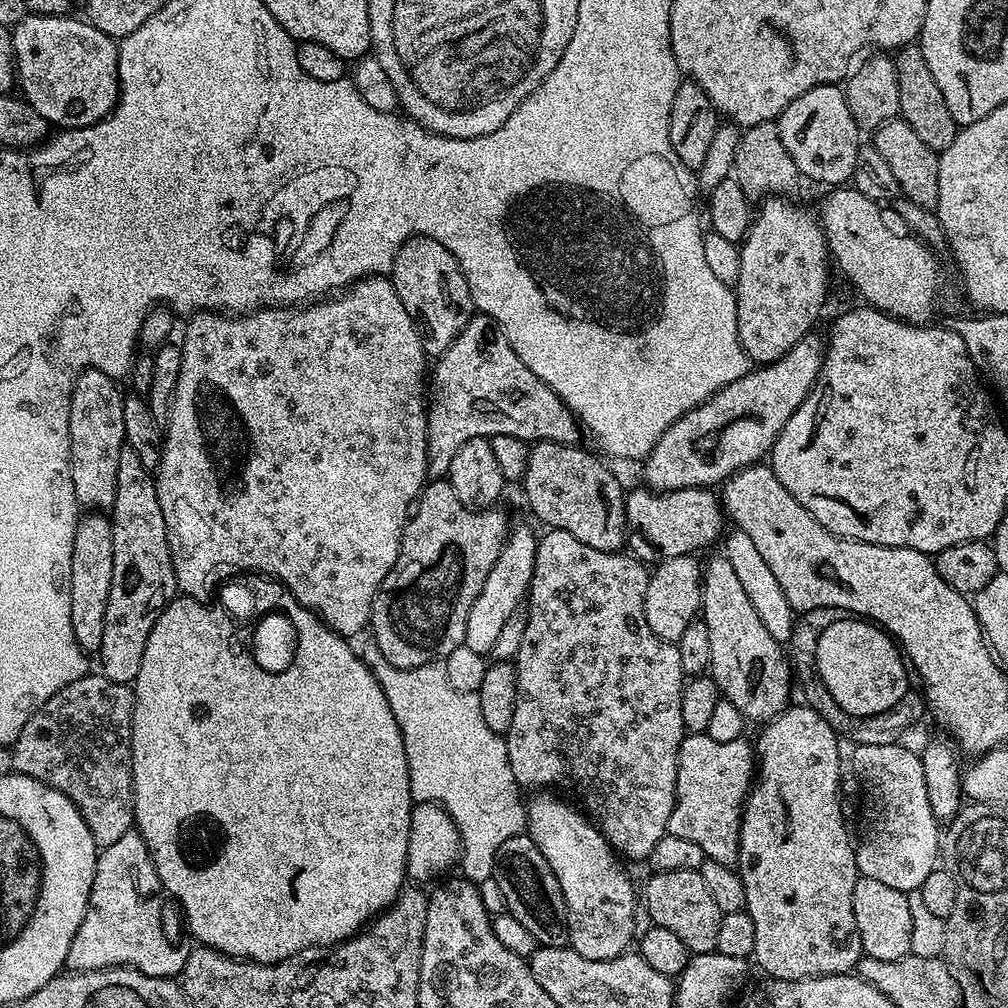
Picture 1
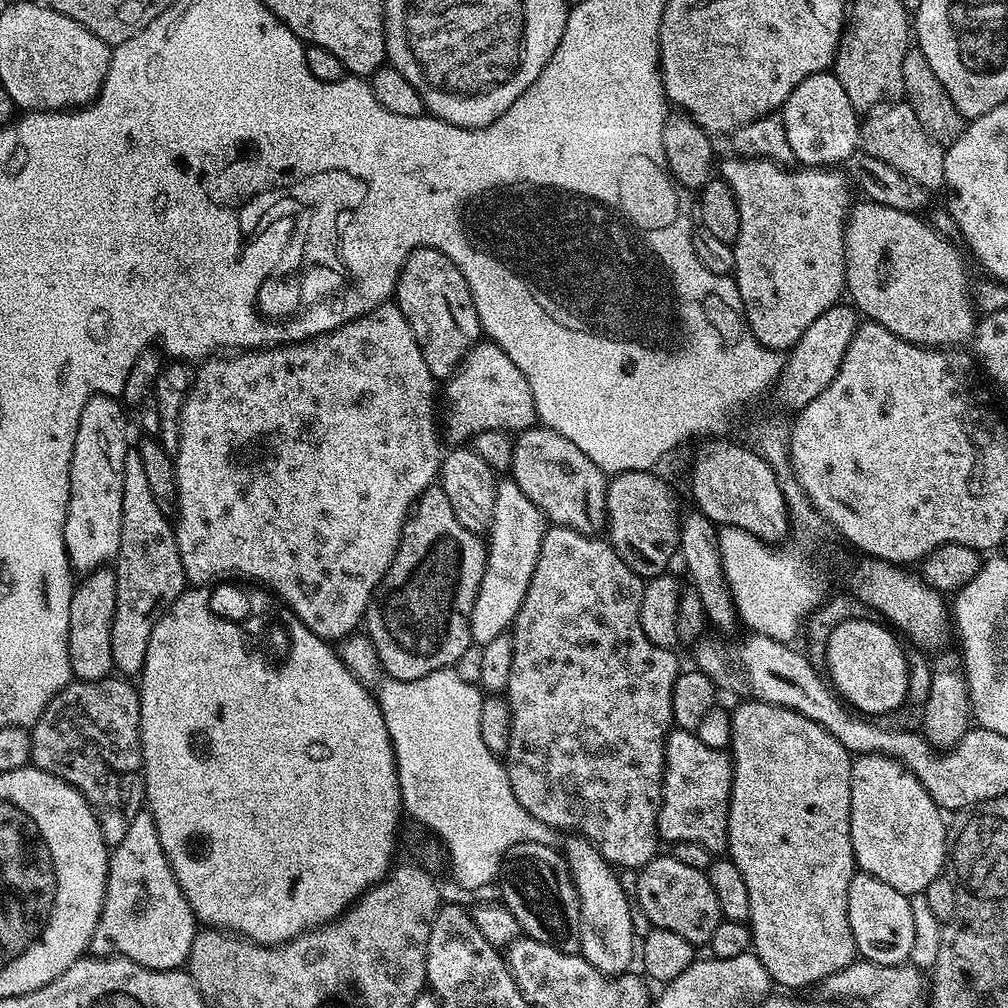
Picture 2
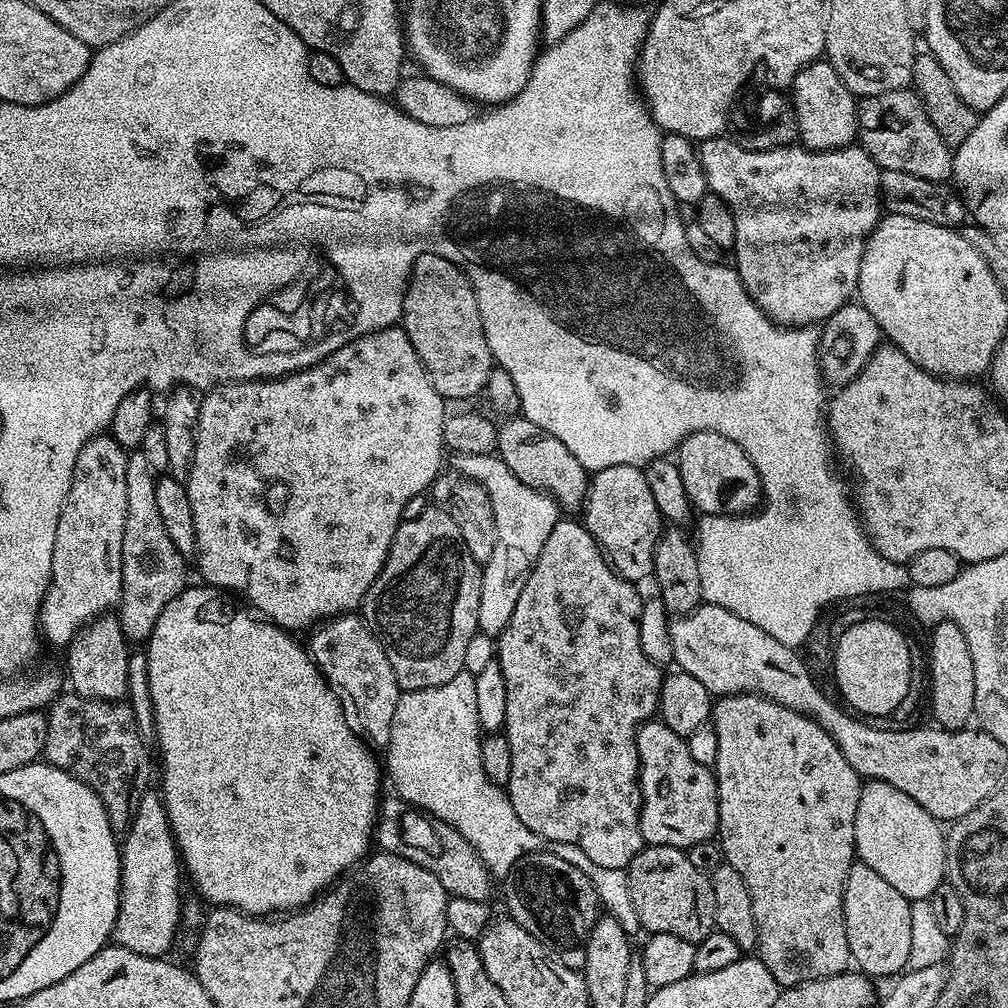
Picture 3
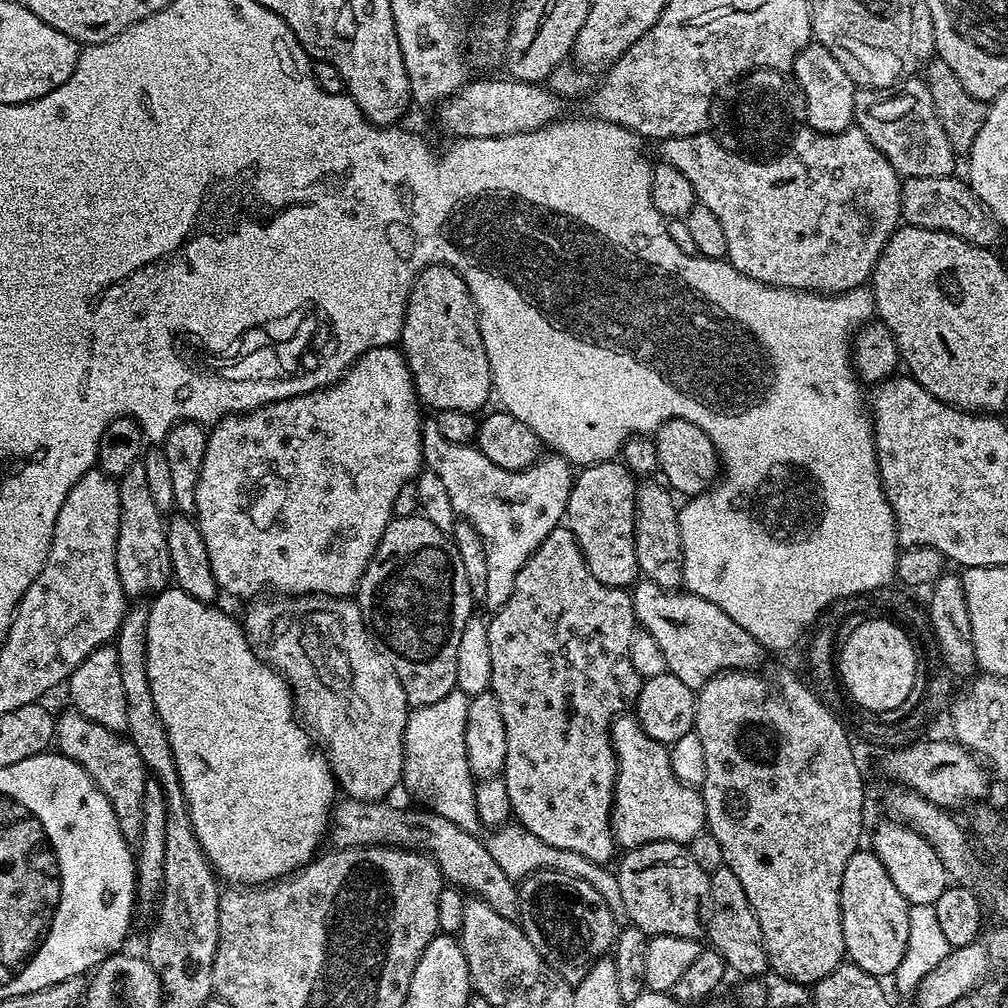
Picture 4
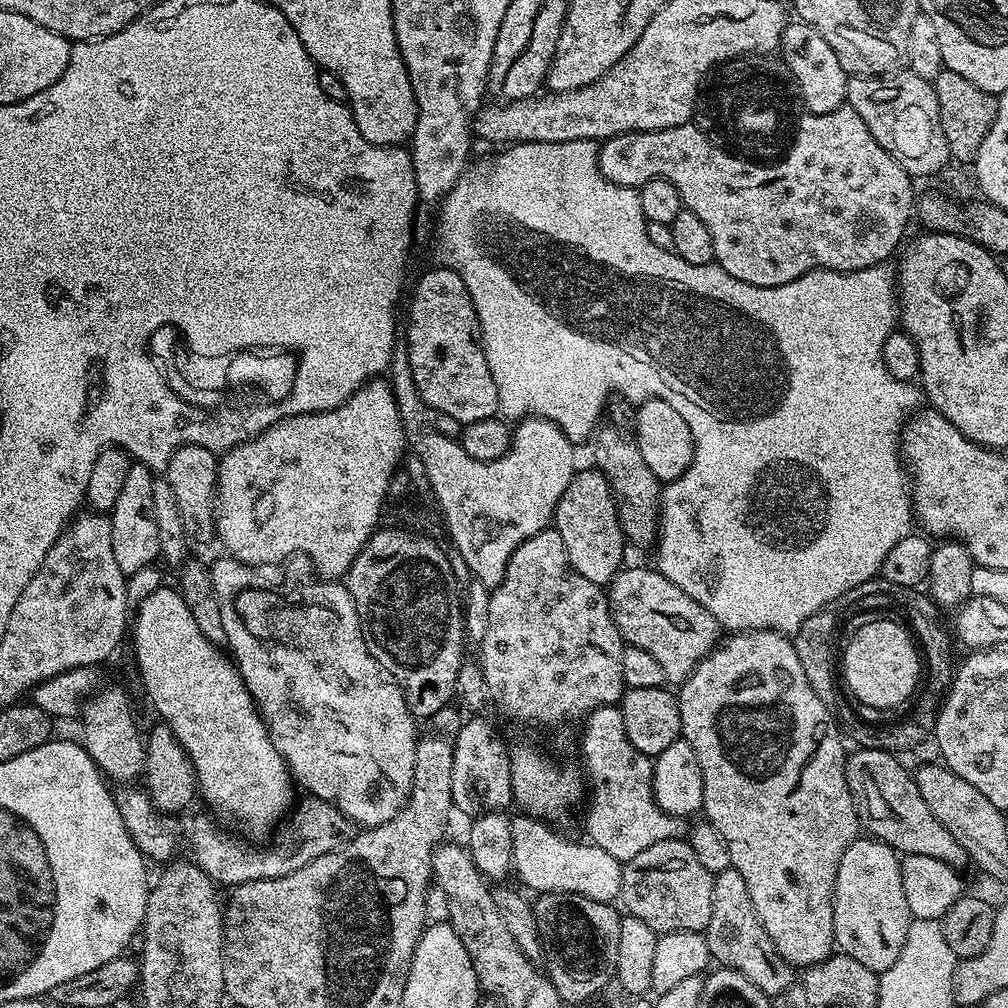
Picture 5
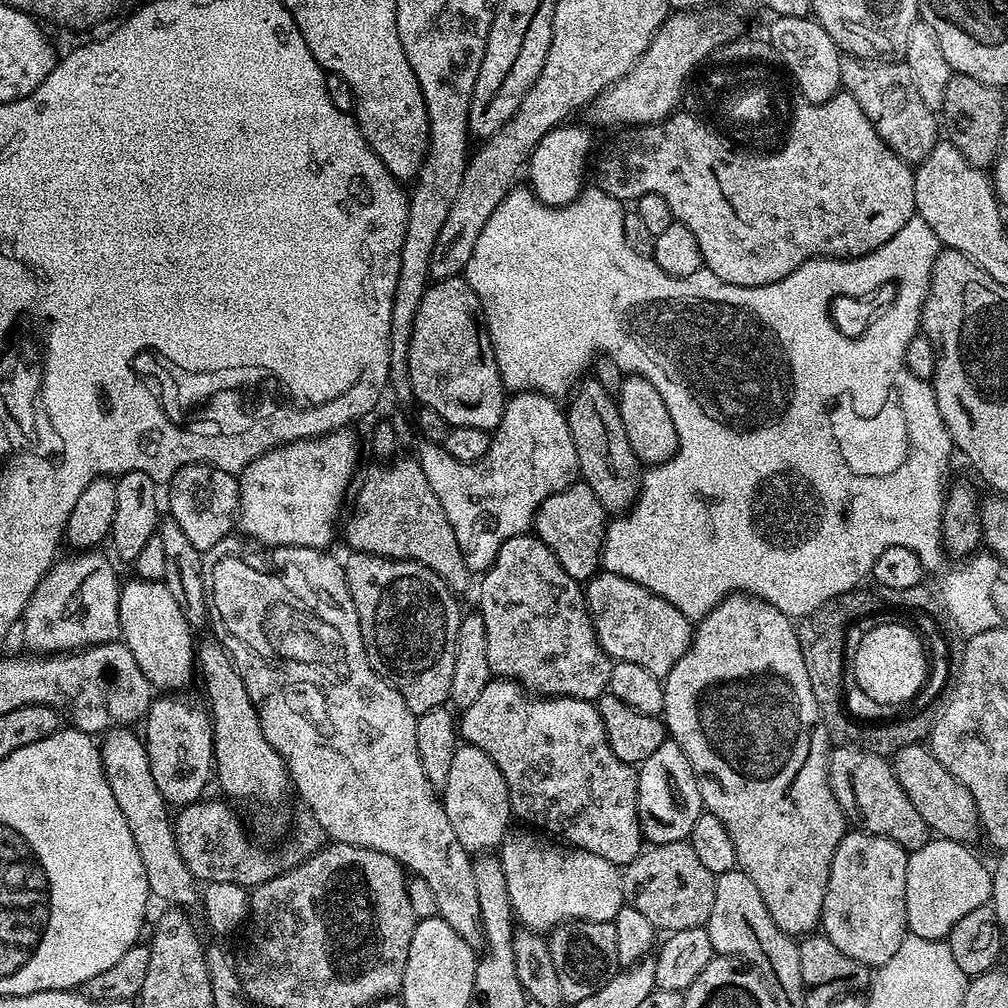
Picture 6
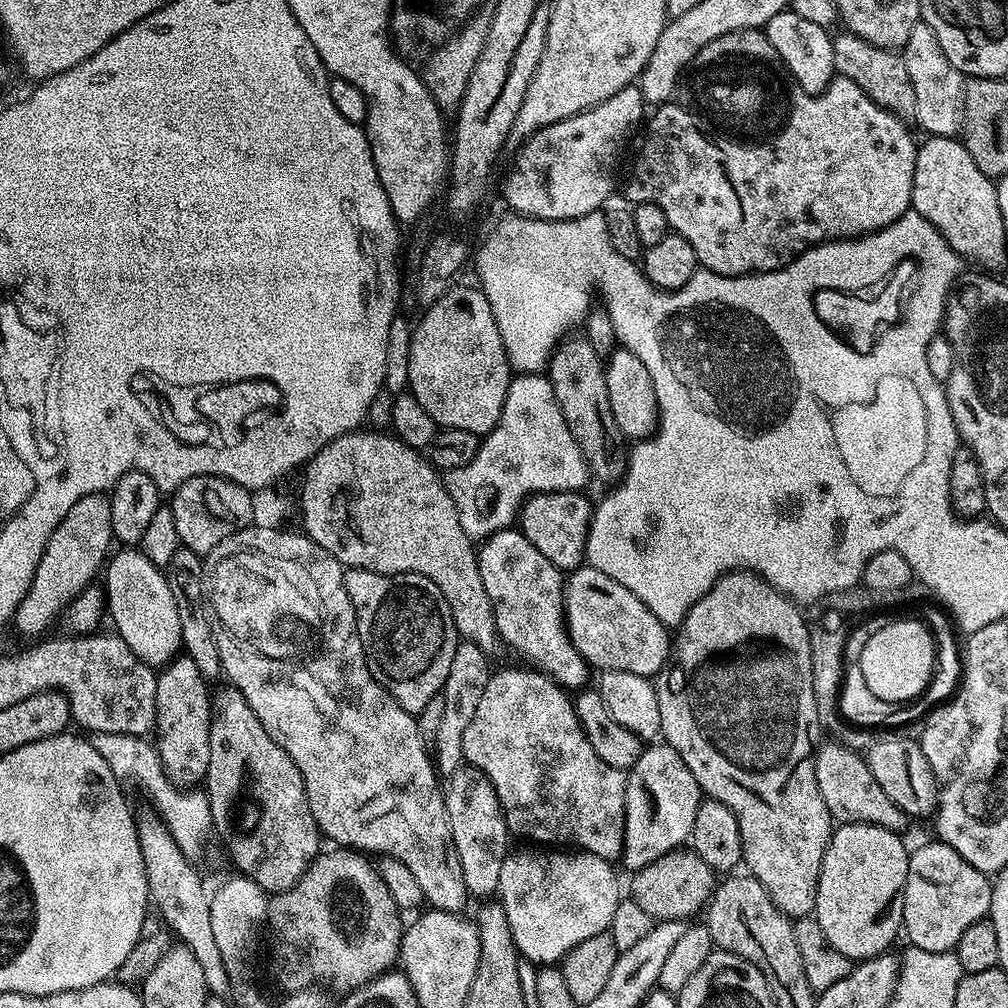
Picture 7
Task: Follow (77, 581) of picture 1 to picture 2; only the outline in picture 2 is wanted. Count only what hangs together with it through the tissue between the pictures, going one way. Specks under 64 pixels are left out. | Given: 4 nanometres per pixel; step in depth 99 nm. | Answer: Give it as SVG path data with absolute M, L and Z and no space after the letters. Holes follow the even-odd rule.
M111 567L96 568L75 585L70 598L68 657L76 680L106 680L113 675L110 630L114 630L116 574Z

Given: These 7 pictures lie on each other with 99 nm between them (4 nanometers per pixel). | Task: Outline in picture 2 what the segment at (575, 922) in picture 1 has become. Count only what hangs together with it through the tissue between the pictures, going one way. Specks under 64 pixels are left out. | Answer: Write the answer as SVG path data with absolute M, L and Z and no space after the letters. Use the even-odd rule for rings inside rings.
M569 835L563 841L562 855L568 863L580 899L579 955L604 976L625 975L631 969L628 967L632 960L634 964L634 953L638 948L638 939L632 929L633 905L629 893L621 886L613 865L604 860L602 854L598 854L596 848L584 837Z

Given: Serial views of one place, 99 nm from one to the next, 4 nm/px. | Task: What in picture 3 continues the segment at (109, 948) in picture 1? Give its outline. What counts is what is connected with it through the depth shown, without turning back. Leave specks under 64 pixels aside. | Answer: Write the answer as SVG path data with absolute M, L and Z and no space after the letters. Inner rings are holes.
M145 791L136 807L132 824L122 836L120 905L112 940L119 947L134 950L134 954L164 958L169 955L168 951L176 940L176 931L182 928L182 861L161 793L152 791Z

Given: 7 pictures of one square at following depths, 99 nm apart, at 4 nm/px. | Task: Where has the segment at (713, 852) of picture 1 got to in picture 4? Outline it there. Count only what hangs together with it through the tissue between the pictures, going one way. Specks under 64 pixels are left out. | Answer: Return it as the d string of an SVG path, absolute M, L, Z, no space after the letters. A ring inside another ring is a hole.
M635 715L617 716L610 729L612 749L616 752L616 794L612 798L612 834L621 849L637 848L650 842L673 840L687 846L698 833L705 831L708 819L706 806L699 787L684 784L672 769L672 754L669 745L658 742L646 734L636 721Z

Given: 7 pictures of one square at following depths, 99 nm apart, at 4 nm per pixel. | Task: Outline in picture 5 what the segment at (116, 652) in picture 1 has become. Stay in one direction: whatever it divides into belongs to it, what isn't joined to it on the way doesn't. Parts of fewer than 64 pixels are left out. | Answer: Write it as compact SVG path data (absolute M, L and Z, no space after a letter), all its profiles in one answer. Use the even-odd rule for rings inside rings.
M134 462L130 466L130 474L126 474L126 483L118 494L118 502L114 502L110 513L112 522L112 541L114 542L114 559L118 561L118 570L122 570L125 577L142 570L142 566L156 564L161 559L160 543L158 542L158 522L154 522L154 473L144 464Z

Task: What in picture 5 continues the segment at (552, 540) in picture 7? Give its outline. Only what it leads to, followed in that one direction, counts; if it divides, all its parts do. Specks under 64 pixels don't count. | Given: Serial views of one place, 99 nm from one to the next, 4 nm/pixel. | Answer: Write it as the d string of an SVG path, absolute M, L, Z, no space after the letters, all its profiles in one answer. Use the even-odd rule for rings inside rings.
M581 467L577 471L570 486L566 486L566 491L562 493L562 498L556 507L554 527L558 534L562 534L562 546L566 546L569 566L578 570L582 578L590 578L590 582L607 586L612 583L625 563L626 541L606 478L597 472L595 467L587 467Z

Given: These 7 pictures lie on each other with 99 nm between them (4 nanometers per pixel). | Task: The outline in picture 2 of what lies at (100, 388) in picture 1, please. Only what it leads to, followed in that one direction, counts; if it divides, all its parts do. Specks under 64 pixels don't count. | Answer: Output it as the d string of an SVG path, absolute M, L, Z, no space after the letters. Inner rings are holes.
M97 394L88 399L86 406L82 406L82 414L78 418L78 434L74 434L74 454L70 458L70 470L68 471L70 498L68 499L68 509L66 510L64 545L66 546L68 563L80 574L87 574L93 572L96 568L111 565L115 561L120 549L120 539L122 538L122 470L126 466L126 454L130 451L130 444L128 444L128 420L124 417L124 411L126 411L125 405L115 395Z

